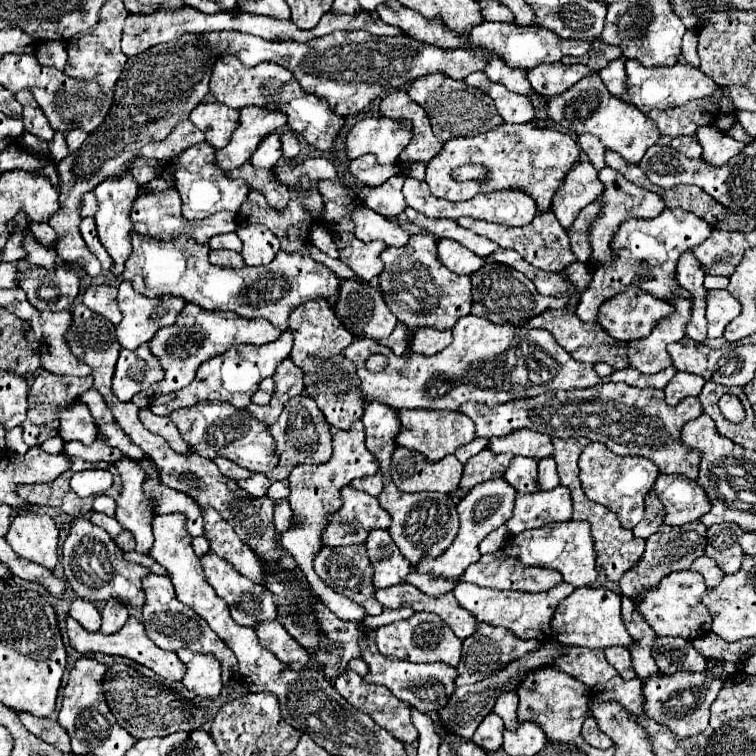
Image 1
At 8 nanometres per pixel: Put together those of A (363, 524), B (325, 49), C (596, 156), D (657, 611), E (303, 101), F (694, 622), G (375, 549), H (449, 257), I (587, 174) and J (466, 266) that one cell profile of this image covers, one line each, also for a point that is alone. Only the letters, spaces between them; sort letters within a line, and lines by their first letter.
A
B
C
D F
E
G
H J
I

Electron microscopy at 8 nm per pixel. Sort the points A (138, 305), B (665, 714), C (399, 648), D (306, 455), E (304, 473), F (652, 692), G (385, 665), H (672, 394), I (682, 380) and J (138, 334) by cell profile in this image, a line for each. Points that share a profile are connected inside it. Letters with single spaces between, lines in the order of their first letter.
A J
B F
C
D
E
G
H I

